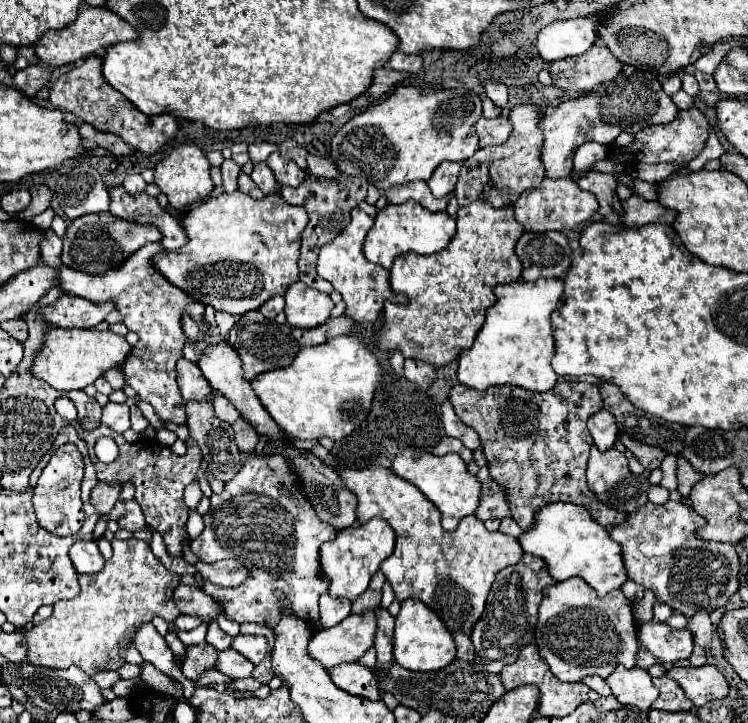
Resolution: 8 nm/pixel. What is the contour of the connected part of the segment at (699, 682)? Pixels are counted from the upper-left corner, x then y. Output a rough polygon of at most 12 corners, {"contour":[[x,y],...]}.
{"contour":[[714,665],[672,667],[694,707],[724,699],[726,677]]}

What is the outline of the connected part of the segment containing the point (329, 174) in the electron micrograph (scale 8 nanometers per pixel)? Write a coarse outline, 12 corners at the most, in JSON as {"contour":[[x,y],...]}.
{"contour":[[308,155],[308,171],[314,177],[334,179],[340,175],[332,159]]}

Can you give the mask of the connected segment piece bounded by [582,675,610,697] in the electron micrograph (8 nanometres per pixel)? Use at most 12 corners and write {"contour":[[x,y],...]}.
{"contour":[[584,677],[590,689],[604,697],[610,695],[610,687],[602,677]]}

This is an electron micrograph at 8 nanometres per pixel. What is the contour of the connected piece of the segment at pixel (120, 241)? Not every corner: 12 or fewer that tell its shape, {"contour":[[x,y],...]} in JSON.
{"contour":[[106,213],[74,219],[62,263],[90,275],[120,267],[154,225]]}

